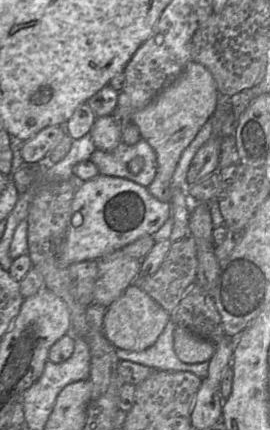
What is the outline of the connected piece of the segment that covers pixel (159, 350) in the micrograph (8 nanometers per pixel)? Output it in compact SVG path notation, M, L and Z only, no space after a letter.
M170 319L156 342L143 351L127 351L116 348L119 360L132 361L163 371L188 371L188 366L203 365L204 362L184 363L178 358L174 350L174 331L176 326Z

